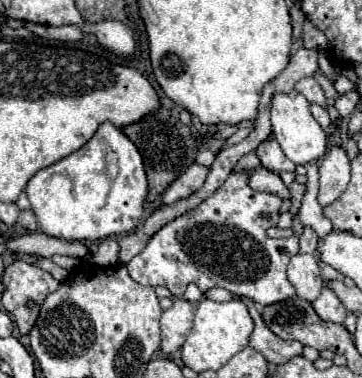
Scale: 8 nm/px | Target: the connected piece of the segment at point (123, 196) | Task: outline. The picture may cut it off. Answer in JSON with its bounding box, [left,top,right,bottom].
[25,121,147,241]

